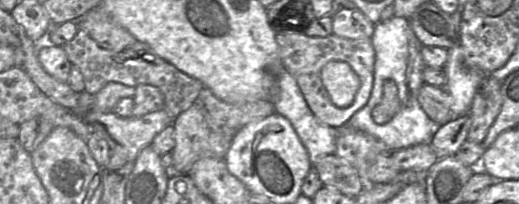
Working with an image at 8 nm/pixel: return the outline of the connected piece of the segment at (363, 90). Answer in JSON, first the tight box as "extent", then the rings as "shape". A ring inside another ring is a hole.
{"extent":[276,28,375,128],"shape":[[[289,28],[276,33],[279,57],[283,68],[296,80],[303,97],[317,119],[330,127],[341,128],[366,105],[374,80],[375,50],[371,38],[347,39],[331,34],[327,37],[309,37],[300,29]],[[331,61],[349,64],[360,80],[353,102],[345,108],[334,105],[321,80],[322,68]]]}

